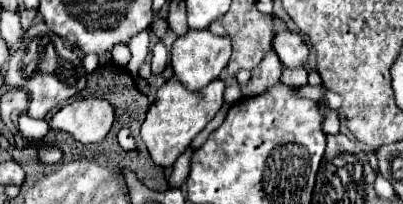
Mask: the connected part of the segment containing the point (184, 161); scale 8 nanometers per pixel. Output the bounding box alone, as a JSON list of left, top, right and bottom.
[169,148,193,188]

